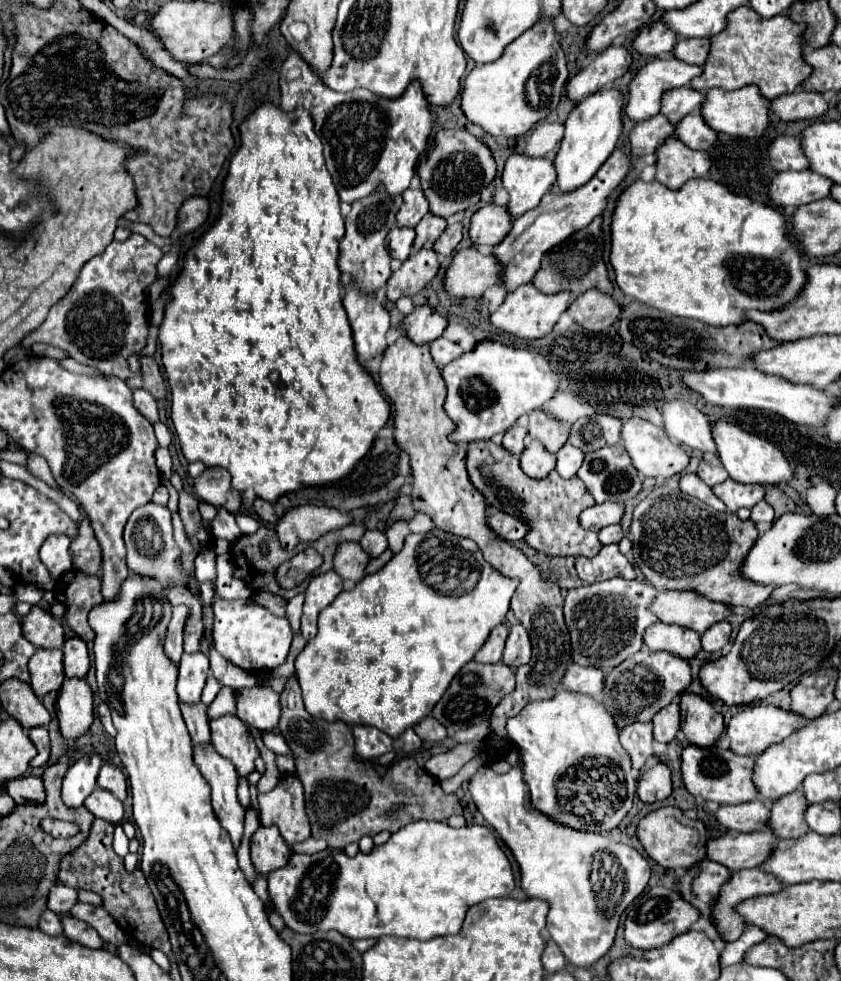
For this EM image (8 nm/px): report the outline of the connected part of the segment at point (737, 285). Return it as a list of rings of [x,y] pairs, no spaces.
[[[689,179],[681,189],[673,191],[665,185],[661,185],[659,181],[633,181],[615,201],[615,209],[613,209],[613,217],[611,217],[611,253],[609,253],[609,261],[613,265],[615,271],[615,283],[619,285],[619,289],[639,301],[645,303],[649,307],[655,307],[663,313],[669,315],[677,315],[677,317],[687,317],[687,319],[697,319],[703,321],[707,325],[731,325],[737,321],[745,321],[745,309],[759,309],[759,311],[773,311],[779,307],[785,307],[785,303],[789,305],[789,301],[793,301],[793,297],[801,291],[801,285],[805,285],[805,269],[801,267],[801,257],[797,251],[797,245],[789,239],[787,235],[787,227],[785,227],[785,219],[781,213],[777,213],[775,209],[751,201],[749,197],[741,197],[735,195],[731,191],[727,191],[721,183],[711,181],[711,179]]]

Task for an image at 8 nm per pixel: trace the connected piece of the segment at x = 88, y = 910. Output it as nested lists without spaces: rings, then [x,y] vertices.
[[[75,903],[71,909],[71,915],[85,921],[87,925],[91,925],[105,941],[113,943],[113,945],[121,945],[125,943],[125,935],[121,933],[121,929],[115,925],[113,917],[101,907],[101,905],[91,905],[91,903]]]

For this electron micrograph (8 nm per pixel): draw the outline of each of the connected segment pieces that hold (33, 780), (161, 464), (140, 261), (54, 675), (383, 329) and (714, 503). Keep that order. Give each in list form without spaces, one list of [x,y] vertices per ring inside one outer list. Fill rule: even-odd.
[[[19,777],[13,781],[7,781],[7,793],[13,797],[17,805],[41,803],[45,799],[43,783],[39,777]]]
[[[157,449],[155,451],[155,461],[157,461],[157,469],[161,471],[163,477],[169,477],[171,475],[171,455],[169,455],[169,449]]]
[[[133,233],[127,241],[113,241],[101,255],[89,259],[69,293],[57,301],[45,323],[41,323],[25,341],[23,347],[31,347],[41,341],[65,351],[71,359],[89,365],[103,375],[115,375],[123,379],[131,389],[143,387],[157,401],[165,399],[165,381],[159,371],[159,365],[141,357],[141,377],[133,375],[127,365],[131,353],[141,353],[147,341],[147,305],[145,305],[145,287],[149,287],[157,277],[157,263],[163,257],[163,251],[149,243],[143,235]]]
[[[39,649],[29,661],[29,675],[31,675],[31,689],[37,699],[43,699],[51,691],[59,691],[65,673],[63,673],[63,653],[61,649]]]
[[[349,283],[345,285],[343,305],[353,329],[357,363],[367,367],[367,361],[383,355],[387,347],[385,333],[389,331],[389,313],[377,303],[375,295],[361,295]]]
[[[685,473],[685,475],[681,475],[681,479],[679,479],[679,487],[681,487],[683,493],[701,499],[703,503],[711,505],[711,507],[717,509],[717,511],[725,511],[725,509],[727,509],[727,507],[725,507],[725,505],[711,493],[711,487],[705,485],[705,483],[699,479],[697,473]]]

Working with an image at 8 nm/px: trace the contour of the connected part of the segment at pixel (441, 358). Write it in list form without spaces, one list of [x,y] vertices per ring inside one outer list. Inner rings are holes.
[[[443,337],[435,339],[433,343],[429,343],[429,347],[431,347],[431,357],[433,357],[433,361],[437,361],[439,367],[447,365],[449,361],[457,359],[457,357],[463,353],[457,343],[447,341],[447,339],[443,339]]]

